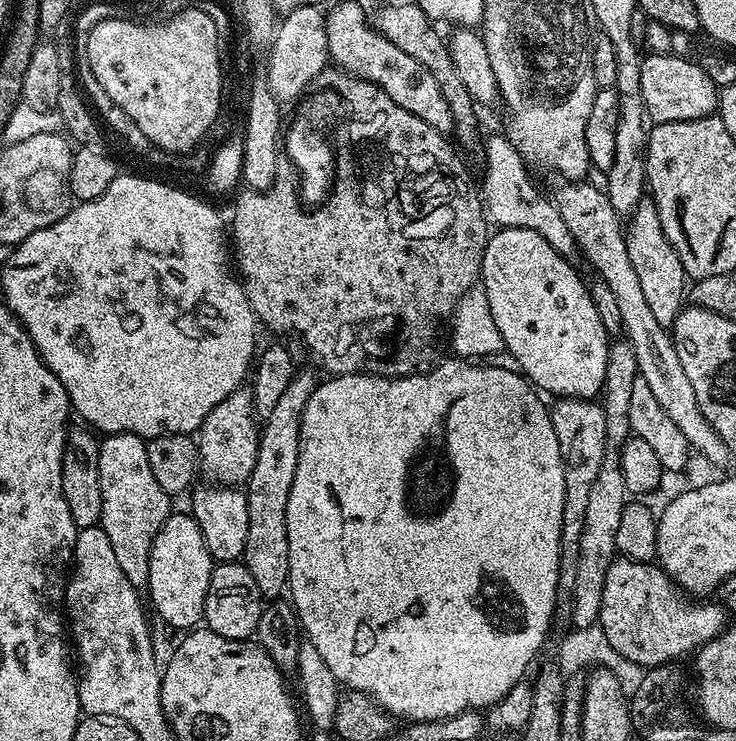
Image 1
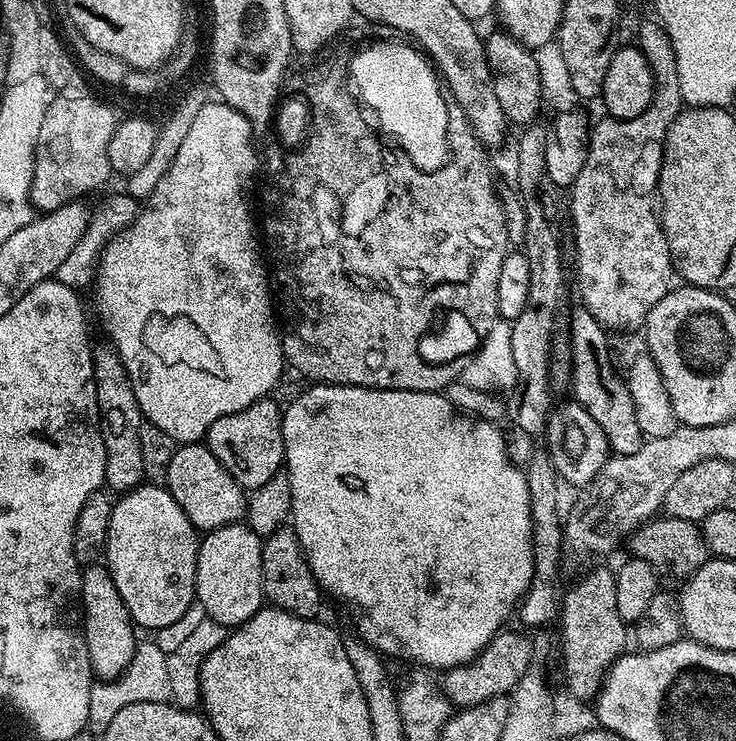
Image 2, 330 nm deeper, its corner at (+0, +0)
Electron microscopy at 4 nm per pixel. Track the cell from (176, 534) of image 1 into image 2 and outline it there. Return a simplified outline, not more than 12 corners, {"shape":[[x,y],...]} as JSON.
{"shape":[[167,487],[113,503],[106,567],[141,629],[196,600],[198,530]]}

